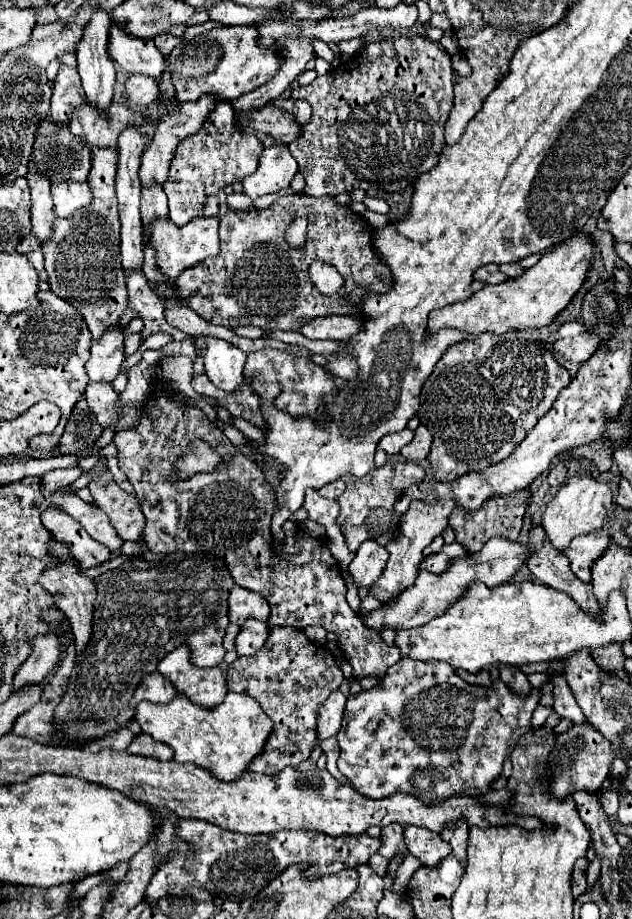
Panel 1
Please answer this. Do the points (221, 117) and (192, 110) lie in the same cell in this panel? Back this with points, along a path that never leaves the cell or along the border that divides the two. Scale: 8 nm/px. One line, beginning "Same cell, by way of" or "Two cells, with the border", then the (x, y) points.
Two cells, with the border (164, 185), (166, 178), (168, 178), (171, 161), (180, 142), (195, 135), (208, 121), (213, 109), (216, 109), (216, 106), (220, 105), (223, 99)

